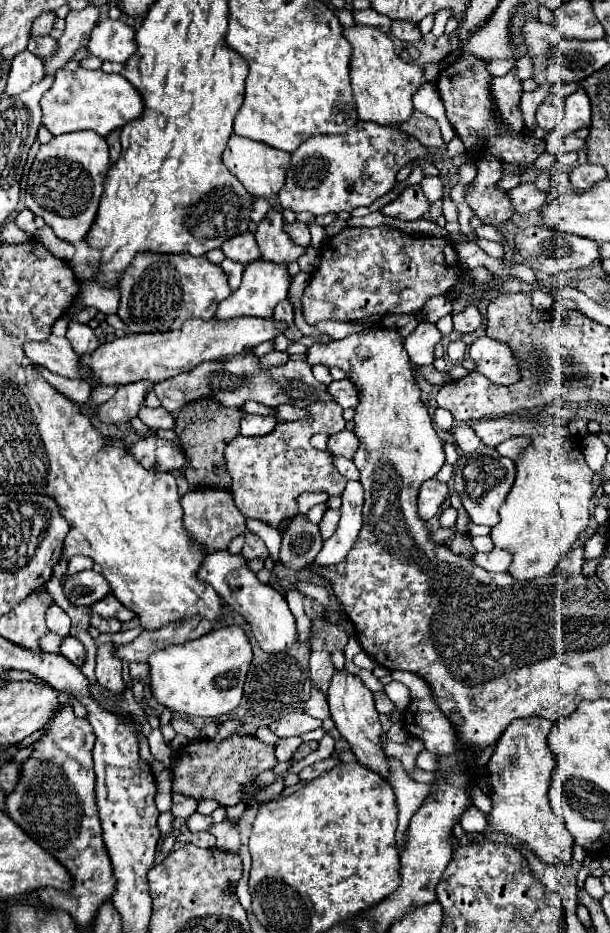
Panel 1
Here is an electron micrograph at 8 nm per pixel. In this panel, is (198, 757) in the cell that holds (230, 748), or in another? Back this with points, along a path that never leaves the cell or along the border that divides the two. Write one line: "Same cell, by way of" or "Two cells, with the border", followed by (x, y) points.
Same cell, by way of (216, 761)

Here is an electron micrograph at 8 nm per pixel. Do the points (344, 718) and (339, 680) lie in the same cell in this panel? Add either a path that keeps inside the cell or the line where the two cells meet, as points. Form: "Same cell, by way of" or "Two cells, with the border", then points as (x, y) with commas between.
Same cell, by way of (341, 717)

